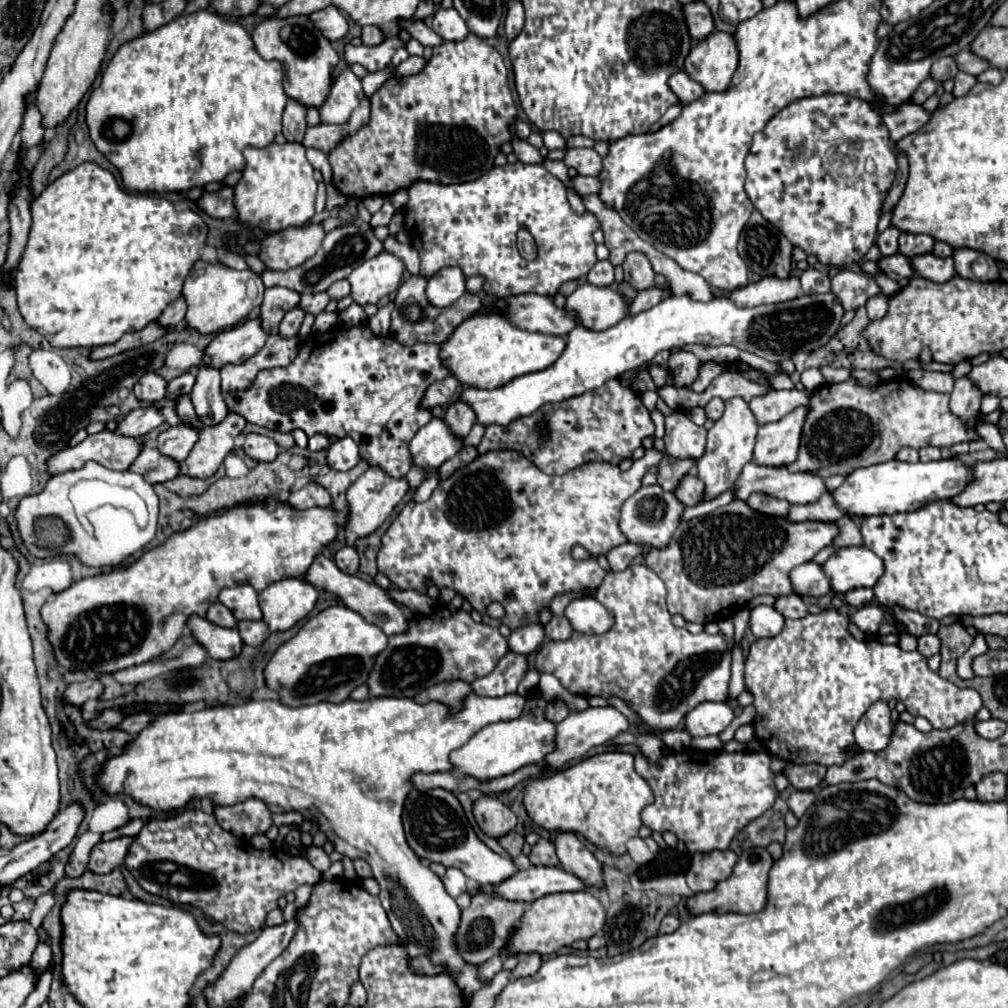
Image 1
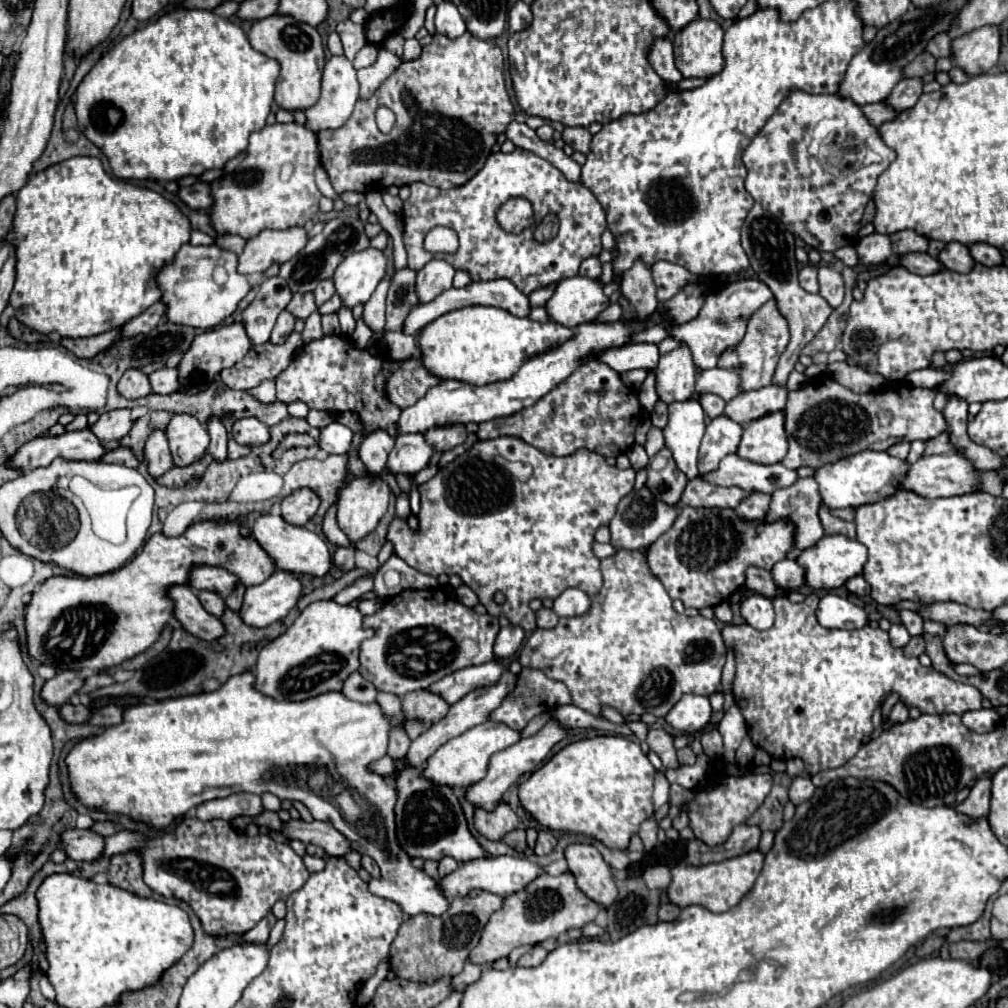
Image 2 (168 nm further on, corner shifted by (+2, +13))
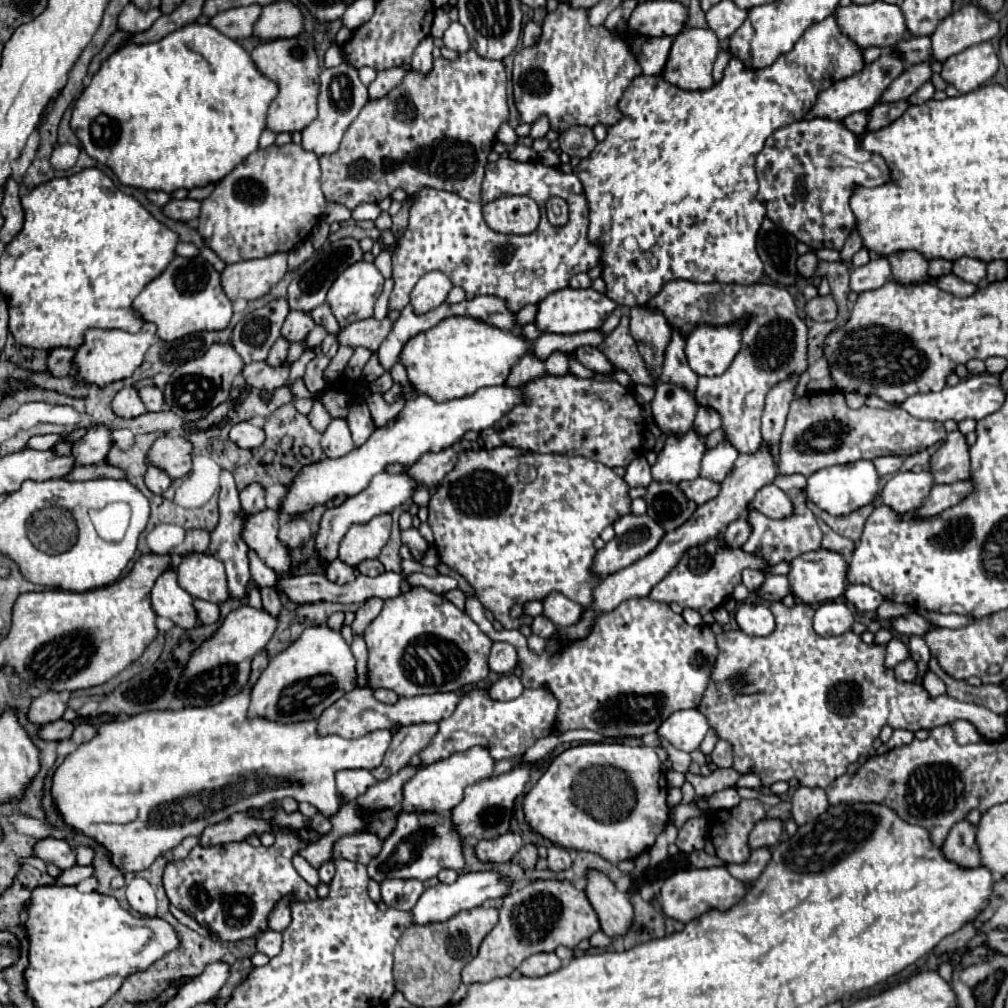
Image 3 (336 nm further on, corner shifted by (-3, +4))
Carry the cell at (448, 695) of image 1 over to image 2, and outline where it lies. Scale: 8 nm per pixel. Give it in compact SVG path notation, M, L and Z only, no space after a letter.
M419 689L419 691L407 693L403 697L407 735L411 739L419 737L423 731L427 731L427 727L431 727L433 723L443 719L443 715L447 715L449 707L451 705L441 695L429 691L429 689Z

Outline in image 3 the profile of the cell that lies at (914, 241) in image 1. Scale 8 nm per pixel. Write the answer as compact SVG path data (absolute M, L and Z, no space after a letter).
M914 250L906 252L896 252L888 256L890 268L892 268L892 278L898 284L918 284L926 280L926 270L928 270L928 260Z

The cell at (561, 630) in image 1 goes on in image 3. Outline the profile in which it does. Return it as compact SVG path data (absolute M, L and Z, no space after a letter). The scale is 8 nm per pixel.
M536 616L536 618L532 620L530 628L532 628L534 634L538 634L538 636L542 636L542 638L550 638L550 636L556 632L556 626L554 626L546 616Z

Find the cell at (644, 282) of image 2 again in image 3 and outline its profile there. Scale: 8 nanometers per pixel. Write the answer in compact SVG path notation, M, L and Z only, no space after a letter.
M636 306L630 310L630 332L636 340L640 356L646 362L648 372L656 380L658 368L662 368L664 364L664 348L668 346L668 336L672 334L672 328L660 312Z

